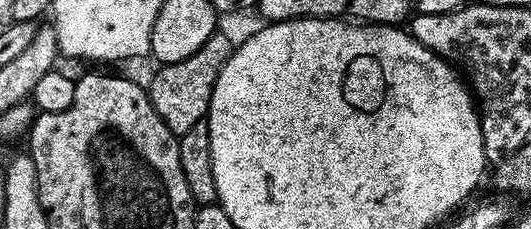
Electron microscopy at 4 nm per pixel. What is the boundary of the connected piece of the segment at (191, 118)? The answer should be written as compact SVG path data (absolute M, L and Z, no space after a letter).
M217 31L189 59L181 59L177 63L159 65L156 73L151 77L149 84L149 96L157 115L169 127L173 134L184 133L193 127L193 123L204 120L209 107L209 99L213 95L213 87L217 83L217 75L221 67L225 67L227 60L231 58L233 52L233 41Z

